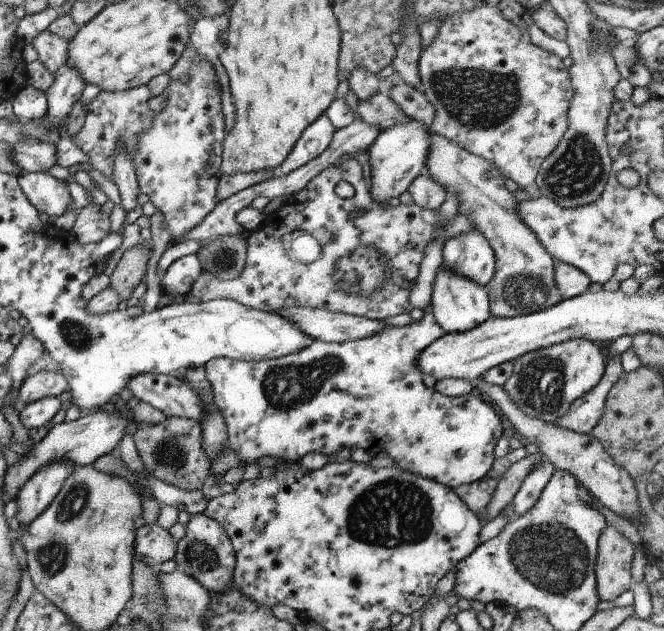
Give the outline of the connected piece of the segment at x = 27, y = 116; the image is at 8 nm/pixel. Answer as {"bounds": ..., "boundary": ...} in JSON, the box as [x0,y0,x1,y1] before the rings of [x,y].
{"bounds":[9,85,46,121],"boundary":[[[31,85],[19,89],[9,100],[15,118],[25,121],[37,121],[45,117],[46,98],[44,92]]]}

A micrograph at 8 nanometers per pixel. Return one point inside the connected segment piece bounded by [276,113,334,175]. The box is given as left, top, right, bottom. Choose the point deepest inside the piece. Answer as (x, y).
(315, 137)

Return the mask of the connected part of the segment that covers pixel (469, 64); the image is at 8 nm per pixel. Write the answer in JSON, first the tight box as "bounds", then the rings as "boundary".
{"bounds":[417,6,574,199],"boundary":[[[480,6],[466,13],[454,13],[453,15],[449,15],[447,19],[443,19],[437,27],[436,39],[433,40],[430,46],[422,49],[417,61],[420,76],[420,90],[423,96],[431,103],[431,106],[433,106],[435,113],[429,130],[452,140],[458,147],[464,148],[471,154],[491,161],[494,167],[497,167],[505,178],[516,182],[520,189],[525,190],[525,192],[528,192],[532,196],[532,199],[537,198],[540,194],[534,177],[539,170],[539,165],[550,152],[553,152],[553,149],[557,146],[557,143],[567,128],[567,109],[569,108],[570,98],[574,91],[570,83],[567,67],[563,65],[561,59],[555,54],[534,46],[529,41],[528,31],[523,28],[517,28],[517,26],[502,18],[496,6]]]}

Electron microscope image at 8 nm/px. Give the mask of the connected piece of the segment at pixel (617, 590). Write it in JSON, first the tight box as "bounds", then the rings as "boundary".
{"bounds":[594,525,634,601],"boundary":[[[606,525],[600,532],[594,562],[596,593],[599,601],[614,600],[621,592],[631,588],[633,549],[634,545],[613,526]]]}

